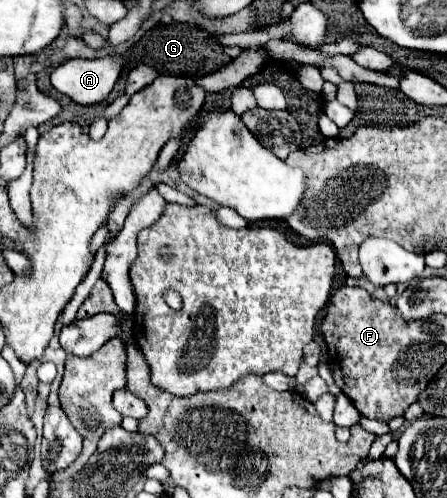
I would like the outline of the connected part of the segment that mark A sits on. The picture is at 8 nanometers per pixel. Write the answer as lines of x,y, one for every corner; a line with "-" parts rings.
111,52
105,58
73,58
51,72
51,84
75,102
97,104
107,98
123,70
123,56

